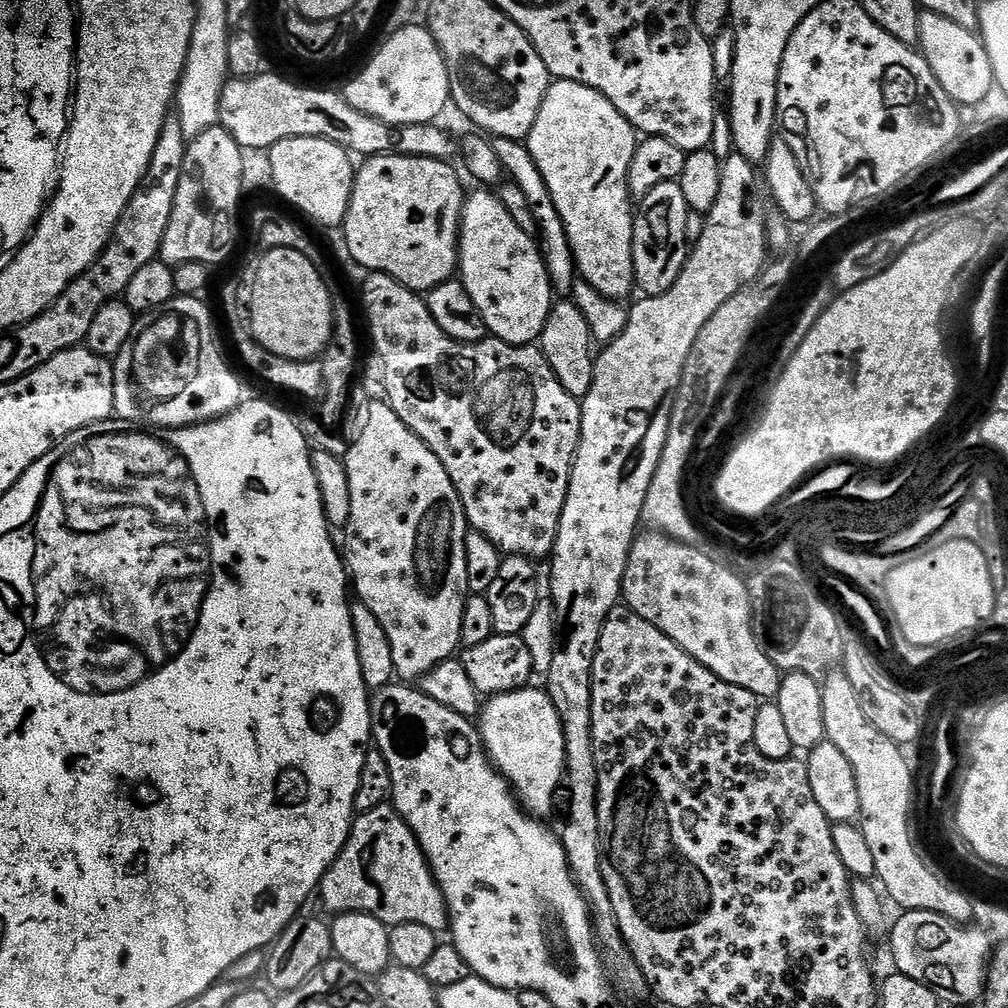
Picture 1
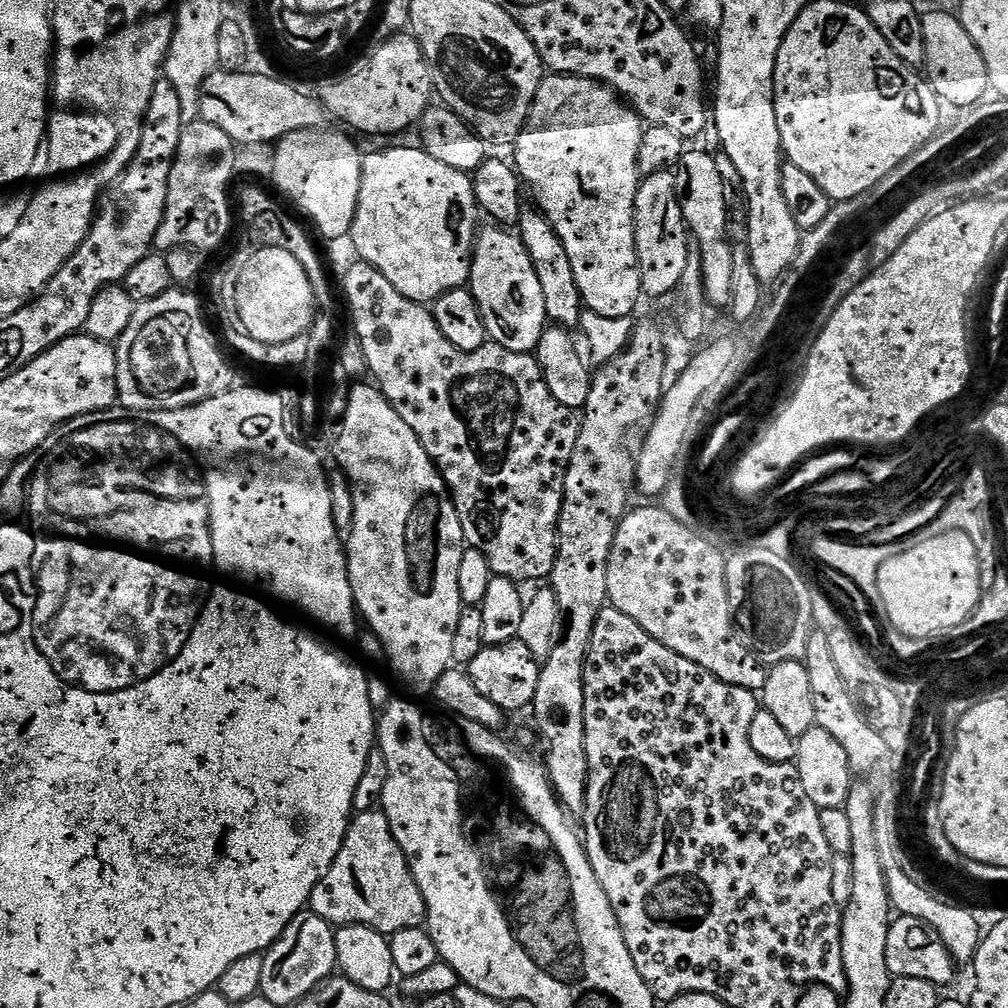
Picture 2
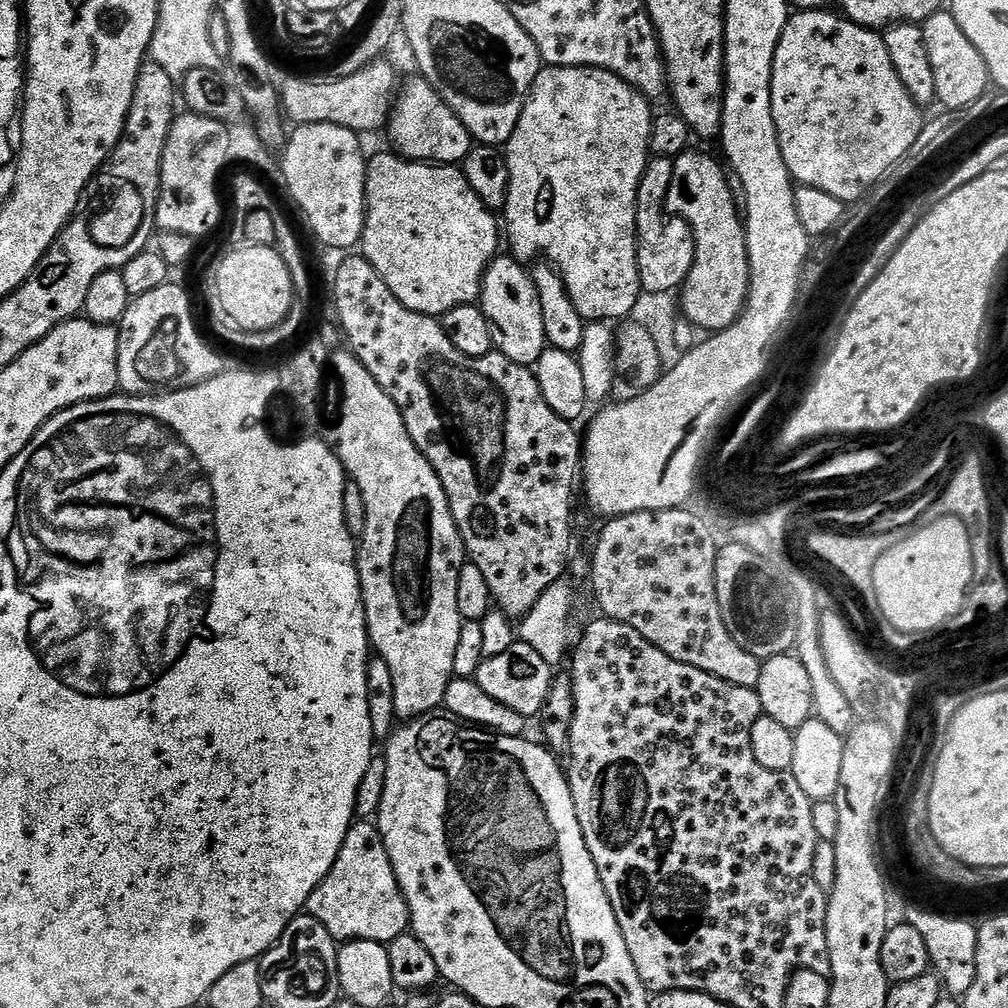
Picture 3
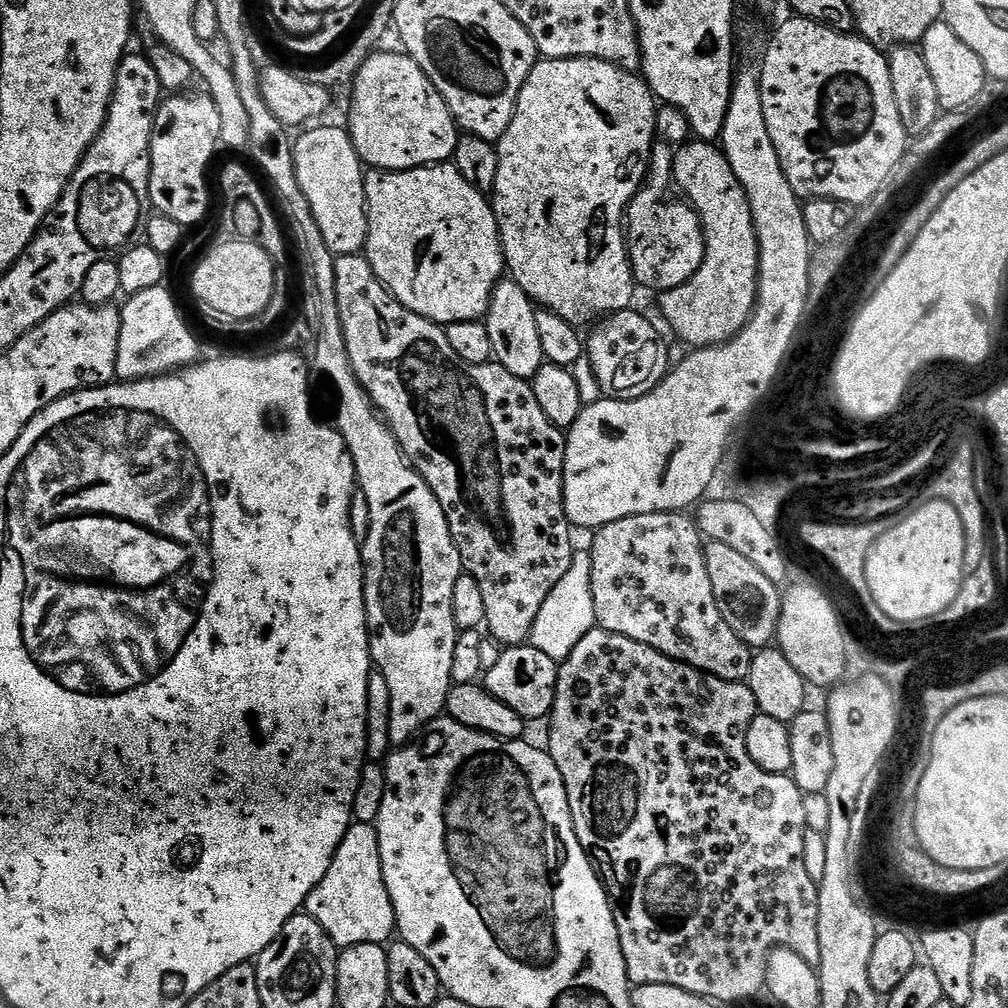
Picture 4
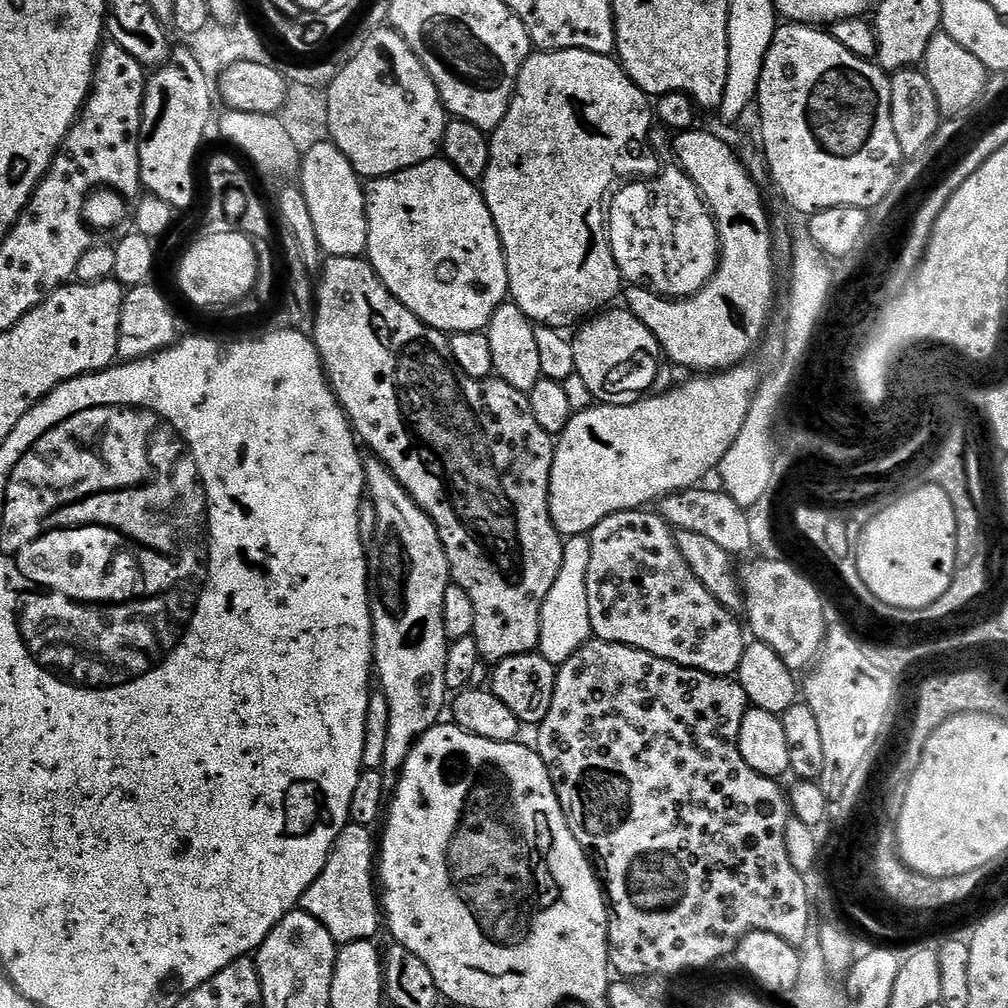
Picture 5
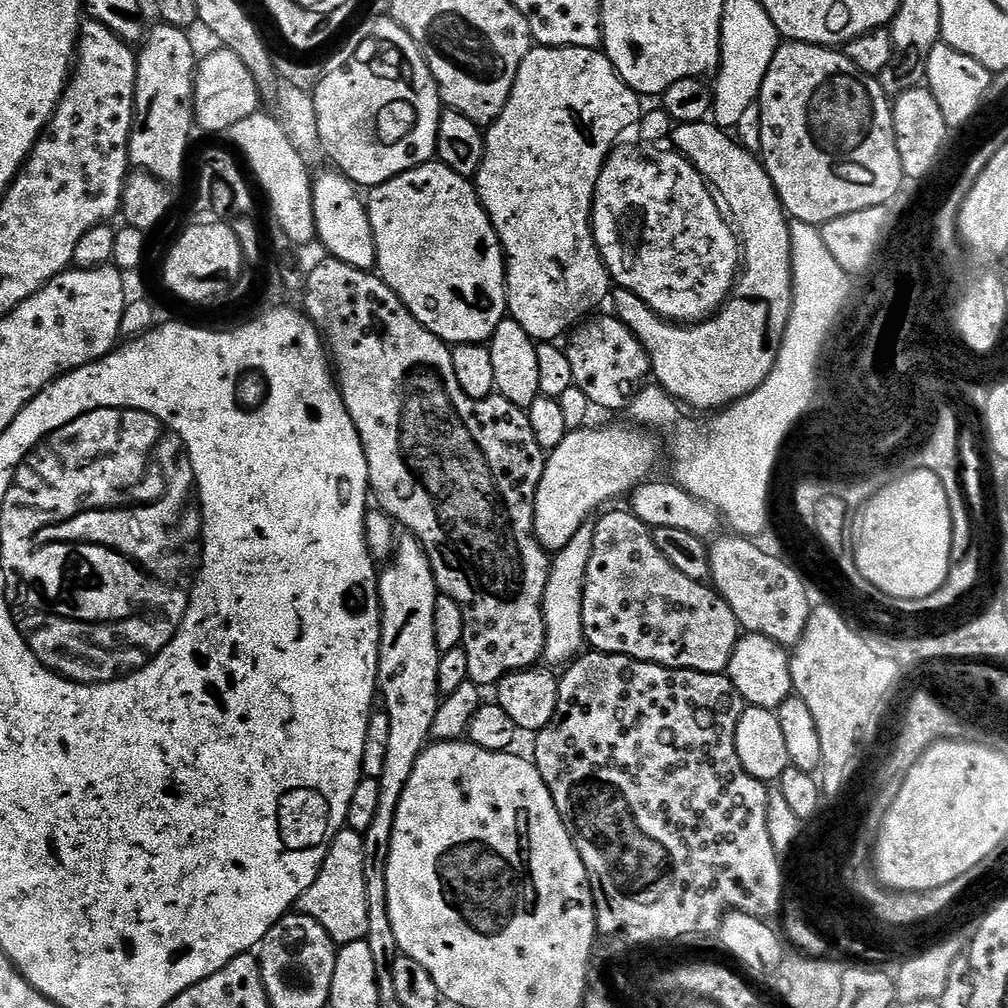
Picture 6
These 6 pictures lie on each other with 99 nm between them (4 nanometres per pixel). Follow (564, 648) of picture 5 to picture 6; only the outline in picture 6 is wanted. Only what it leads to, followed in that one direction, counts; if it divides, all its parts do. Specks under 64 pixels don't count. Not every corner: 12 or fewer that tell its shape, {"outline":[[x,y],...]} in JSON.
{"outline":[[594,527],[551,557],[543,663],[585,651],[582,598]]}

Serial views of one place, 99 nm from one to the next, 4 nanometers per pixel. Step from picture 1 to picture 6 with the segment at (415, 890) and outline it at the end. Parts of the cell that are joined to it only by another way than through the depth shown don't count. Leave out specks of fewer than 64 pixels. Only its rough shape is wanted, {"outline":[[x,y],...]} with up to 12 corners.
{"outline":[[364,837],[332,840],[298,912],[333,944],[368,935]]}

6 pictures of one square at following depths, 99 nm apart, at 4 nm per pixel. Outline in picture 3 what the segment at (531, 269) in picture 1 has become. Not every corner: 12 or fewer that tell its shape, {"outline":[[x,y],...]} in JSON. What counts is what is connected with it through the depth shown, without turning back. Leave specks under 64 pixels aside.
{"outline":[[497,255],[478,303],[492,342],[514,362],[544,353],[531,271]]}

